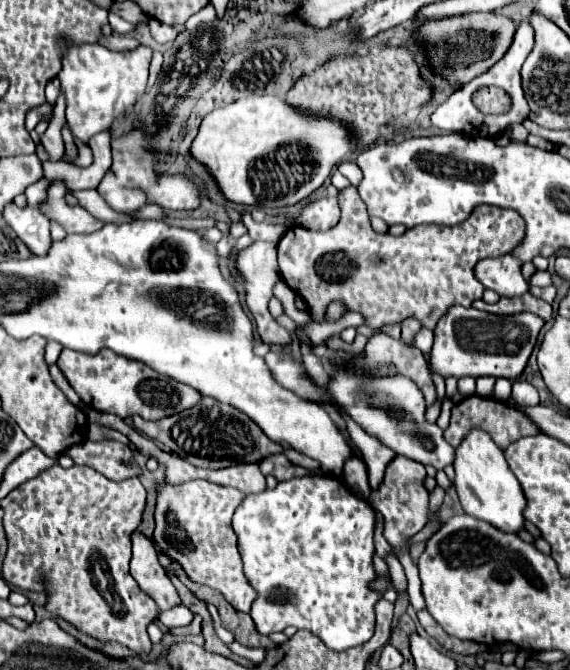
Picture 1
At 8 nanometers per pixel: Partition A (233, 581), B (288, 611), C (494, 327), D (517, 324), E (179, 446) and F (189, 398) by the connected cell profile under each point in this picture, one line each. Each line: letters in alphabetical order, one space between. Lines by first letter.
A
B
C D
E
F

